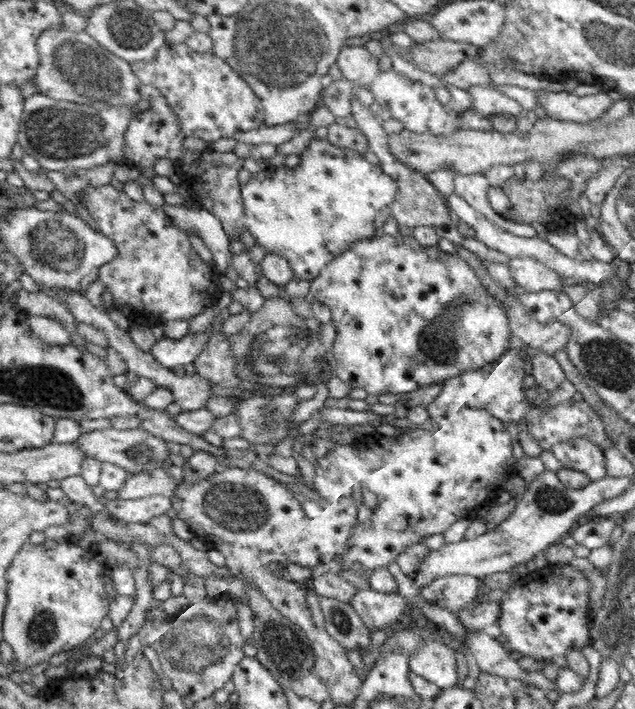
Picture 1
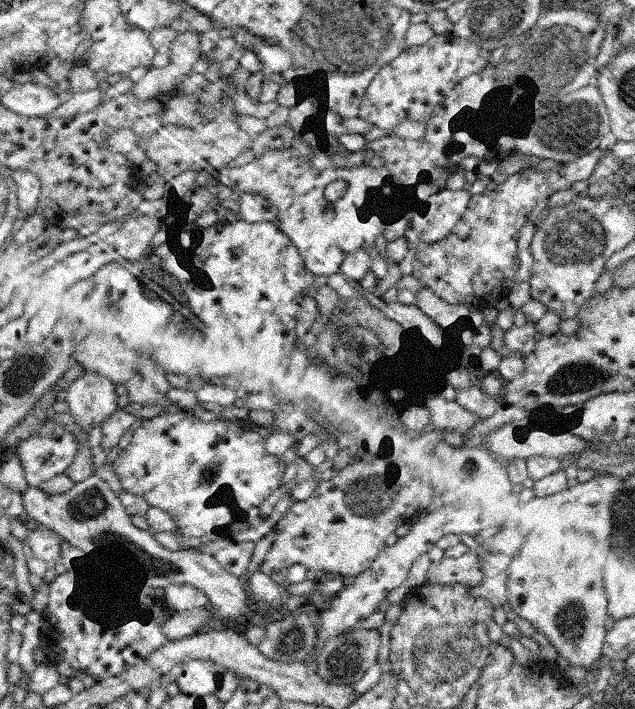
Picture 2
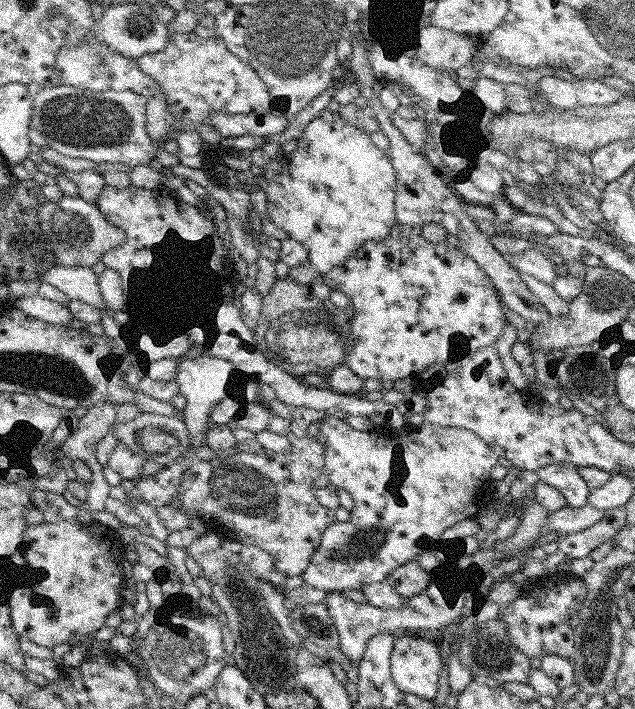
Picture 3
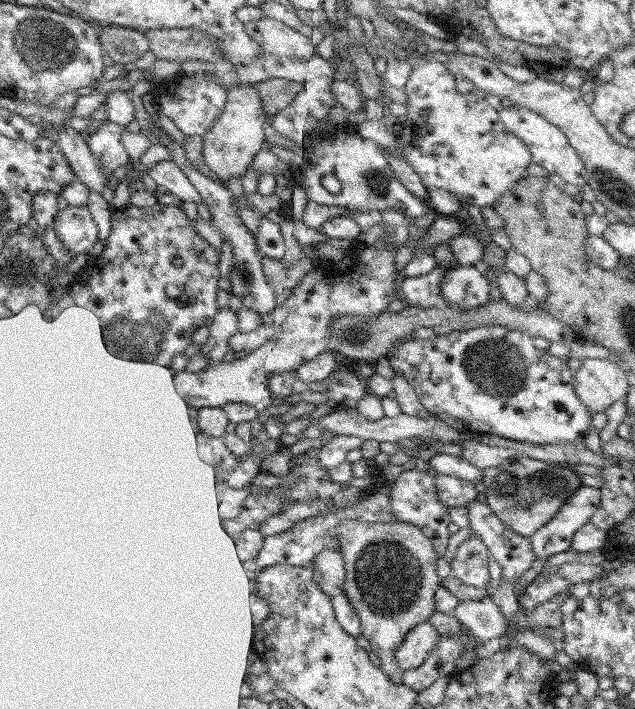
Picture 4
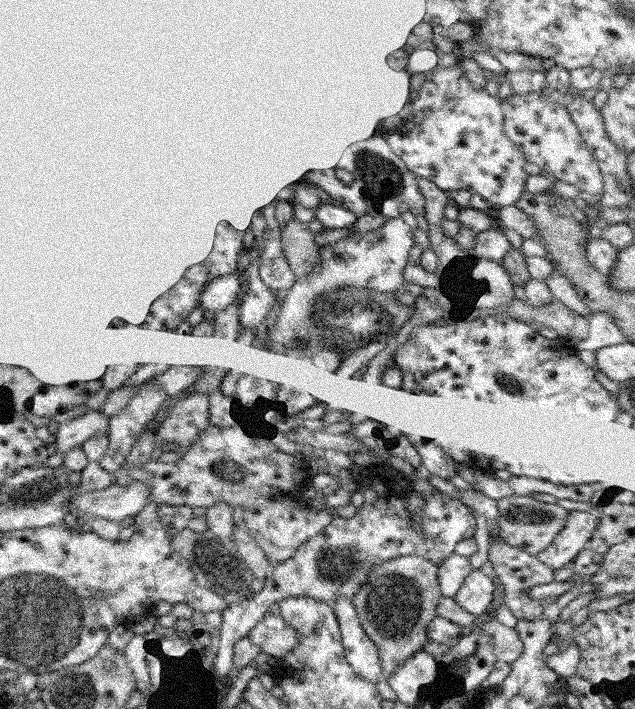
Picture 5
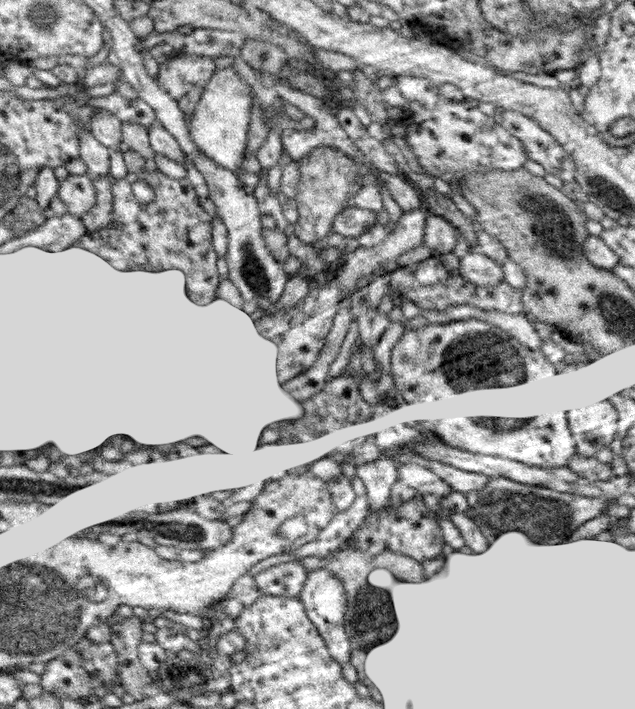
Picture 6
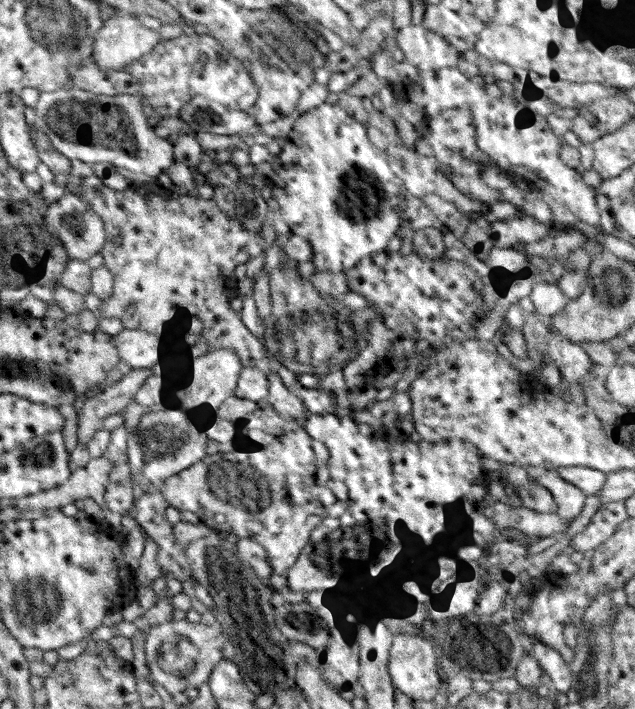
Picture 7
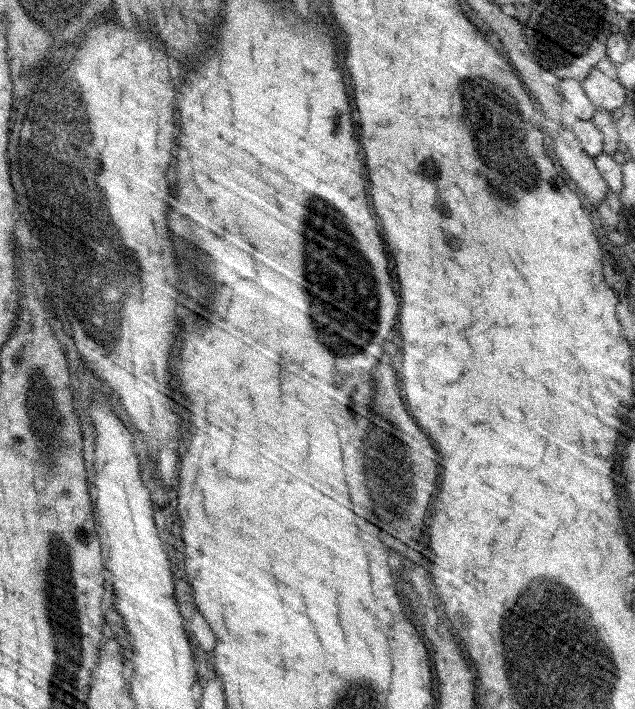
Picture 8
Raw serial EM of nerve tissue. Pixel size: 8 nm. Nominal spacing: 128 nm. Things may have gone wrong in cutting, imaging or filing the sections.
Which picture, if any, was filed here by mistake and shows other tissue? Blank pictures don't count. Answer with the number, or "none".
8

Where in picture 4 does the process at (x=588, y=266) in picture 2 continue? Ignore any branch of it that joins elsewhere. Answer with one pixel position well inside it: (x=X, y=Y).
(x=75, y=228)

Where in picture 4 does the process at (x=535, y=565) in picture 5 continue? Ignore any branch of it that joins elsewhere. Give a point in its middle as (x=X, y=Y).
(x=513, y=553)

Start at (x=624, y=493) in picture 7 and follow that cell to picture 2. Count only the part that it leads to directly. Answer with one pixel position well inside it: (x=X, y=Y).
(x=90, y=517)

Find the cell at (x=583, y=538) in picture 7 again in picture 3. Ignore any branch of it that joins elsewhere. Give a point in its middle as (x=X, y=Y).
(x=580, y=544)

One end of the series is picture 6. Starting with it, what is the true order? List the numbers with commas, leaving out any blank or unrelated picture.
6, 4, 5, 7, 3, 1, 2

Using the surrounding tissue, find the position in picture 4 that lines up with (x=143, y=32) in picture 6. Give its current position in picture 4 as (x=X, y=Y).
(x=144, y=66)

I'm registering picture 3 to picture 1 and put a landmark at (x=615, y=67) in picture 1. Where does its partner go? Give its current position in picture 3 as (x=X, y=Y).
(x=628, y=55)

